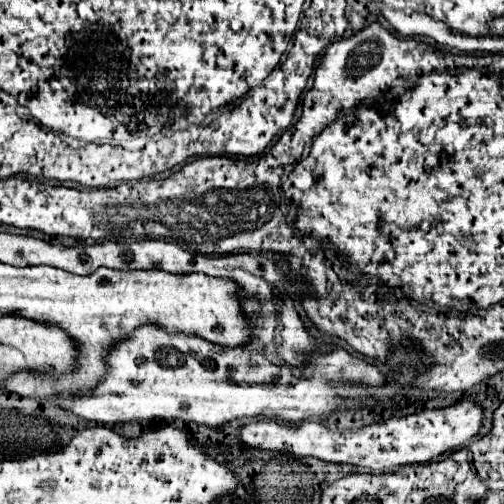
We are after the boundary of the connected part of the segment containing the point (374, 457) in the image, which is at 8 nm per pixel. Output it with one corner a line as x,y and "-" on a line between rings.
461,401
457,405
433,411
421,411
409,417
393,417
385,423
375,423
363,427
359,431
333,431
319,423
301,423
297,427
279,425
273,421
257,421
249,423
239,429
241,443
257,449
271,449
271,451
287,451
297,457
317,457
323,461
333,463
351,463
369,467
375,473
389,471
399,465
413,465
425,463
433,457
439,457
445,451
463,447
481,427
483,409
475,403

